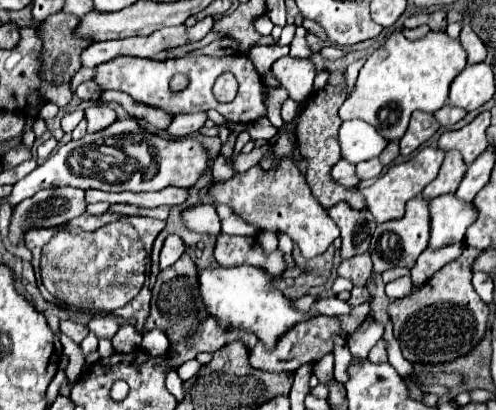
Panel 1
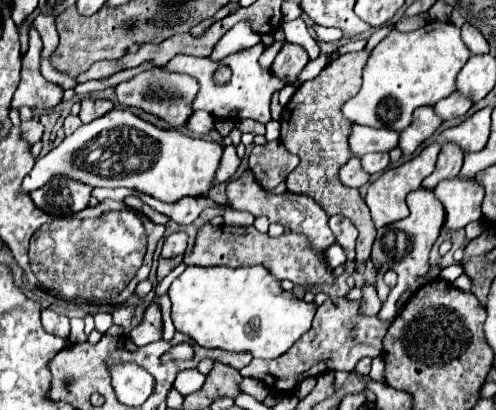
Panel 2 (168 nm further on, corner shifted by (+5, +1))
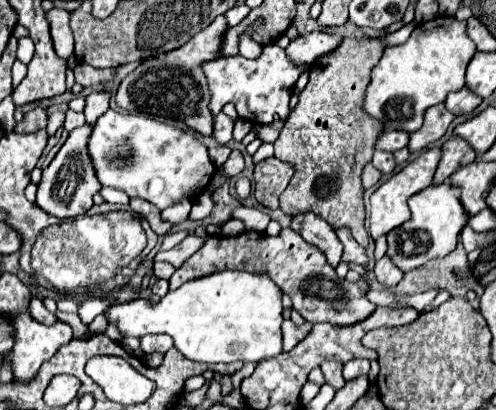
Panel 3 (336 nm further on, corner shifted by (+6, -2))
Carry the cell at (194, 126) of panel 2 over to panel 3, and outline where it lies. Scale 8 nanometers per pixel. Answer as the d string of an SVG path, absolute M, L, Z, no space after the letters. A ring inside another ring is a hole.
M218 113L214 117L214 133L212 137L220 143L220 145L226 145L230 139L232 139L232 129L234 129L234 123L230 117L226 117L224 113Z

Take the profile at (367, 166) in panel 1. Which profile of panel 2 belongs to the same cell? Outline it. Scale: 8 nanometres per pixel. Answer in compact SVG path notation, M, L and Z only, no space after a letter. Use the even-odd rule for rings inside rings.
M365 154L361 158L361 164L363 164L365 172L369 172L369 174L383 172L389 164L389 154Z

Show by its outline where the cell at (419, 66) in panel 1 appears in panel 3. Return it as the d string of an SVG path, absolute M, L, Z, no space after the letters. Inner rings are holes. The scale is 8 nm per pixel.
M436 17L428 23L420 23L404 45L384 49L366 87L362 103L364 113L382 121L386 129L416 131L428 107L444 103L450 91L460 91L464 87L464 71L474 53L476 47L466 35L466 21Z

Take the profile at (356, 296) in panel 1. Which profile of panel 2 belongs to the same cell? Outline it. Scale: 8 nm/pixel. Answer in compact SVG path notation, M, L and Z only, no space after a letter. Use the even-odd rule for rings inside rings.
M366 283L362 287L363 298L362 298L362 308L360 308L363 314L367 315L377 315L381 309L382 303L377 296L377 292L374 284Z

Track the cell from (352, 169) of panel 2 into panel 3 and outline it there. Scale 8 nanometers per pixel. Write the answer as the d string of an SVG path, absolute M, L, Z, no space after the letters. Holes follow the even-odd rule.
M370 163L364 167L364 171L362 171L362 187L364 189L368 189L368 187L372 187L378 179L380 179L380 171L378 169L374 169Z

